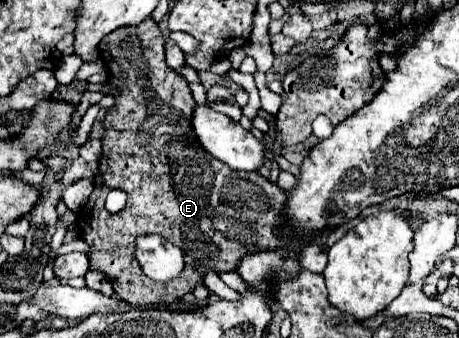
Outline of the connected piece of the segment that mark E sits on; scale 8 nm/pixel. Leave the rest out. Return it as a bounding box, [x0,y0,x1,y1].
[76,17,288,307]

